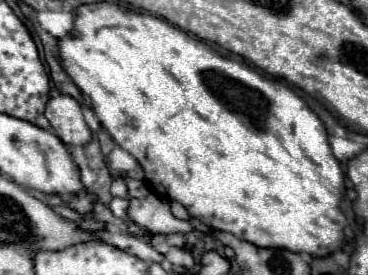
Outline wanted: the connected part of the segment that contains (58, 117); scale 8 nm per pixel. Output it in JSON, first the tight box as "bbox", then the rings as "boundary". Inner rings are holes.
{"bbox":[44,94,92,146],"boundary":[[[66,94],[52,96],[46,104],[44,114],[46,114],[48,122],[52,124],[56,136],[64,144],[84,146],[90,142],[92,132],[90,132],[88,124],[84,122],[80,104],[72,96],[66,96]]]}

